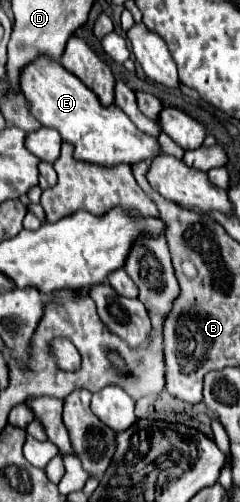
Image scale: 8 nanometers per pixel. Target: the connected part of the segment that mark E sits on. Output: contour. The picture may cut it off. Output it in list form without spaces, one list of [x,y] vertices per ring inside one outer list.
[[[48,55],[36,57],[20,71],[20,89],[28,101],[30,113],[44,127],[56,129],[66,143],[72,143],[78,161],[96,165],[132,165],[138,161],[150,161],[160,153],[158,139],[138,131],[116,105],[100,105],[98,97],[78,77]]]

